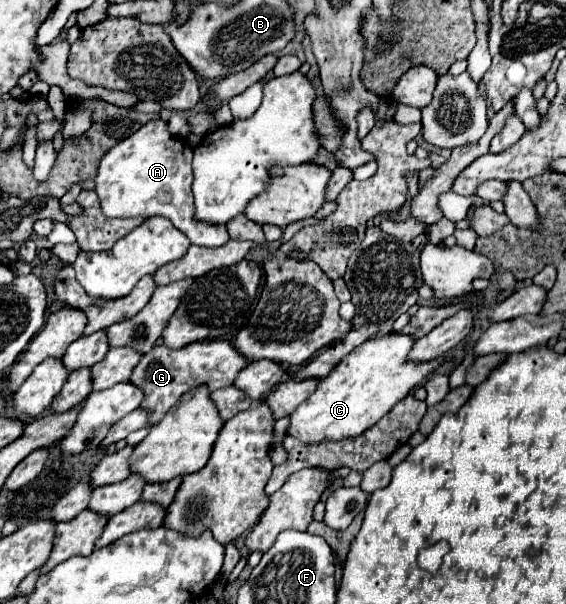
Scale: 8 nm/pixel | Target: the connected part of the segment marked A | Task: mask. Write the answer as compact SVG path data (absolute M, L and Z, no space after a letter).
M152 119L150 123L142 125L136 133L114 145L98 163L98 171L94 175L94 191L100 197L100 207L106 217L152 217L160 215L170 219L182 233L190 237L194 245L202 247L218 247L228 241L226 227L210 227L210 223L198 223L194 219L194 197L190 195L192 183L192 147L184 143L184 139L170 135L166 121Z

